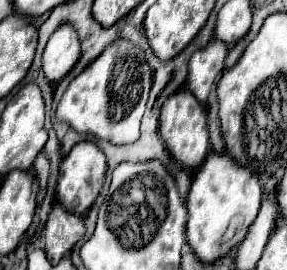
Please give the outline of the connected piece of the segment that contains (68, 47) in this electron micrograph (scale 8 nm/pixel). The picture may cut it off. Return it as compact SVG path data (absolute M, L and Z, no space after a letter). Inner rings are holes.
M62 24L44 48L44 74L50 82L62 80L80 58L80 38L72 24Z

